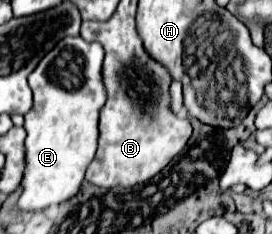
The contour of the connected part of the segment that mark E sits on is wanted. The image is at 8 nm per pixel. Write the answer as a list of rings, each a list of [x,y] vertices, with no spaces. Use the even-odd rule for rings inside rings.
[[[65,37],[29,75],[33,107],[25,113],[27,171],[23,175],[23,193],[17,209],[27,213],[41,211],[71,199],[79,191],[85,169],[97,151],[99,109],[107,99],[101,71],[103,47],[99,43],[87,43],[81,37]]]

